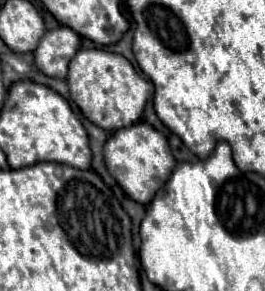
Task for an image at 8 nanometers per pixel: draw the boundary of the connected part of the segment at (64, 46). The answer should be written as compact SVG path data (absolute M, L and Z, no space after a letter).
M60 26L48 32L34 50L36 66L46 76L64 80L68 74L68 62L70 58L74 58L78 48L80 48L80 36L74 30Z

